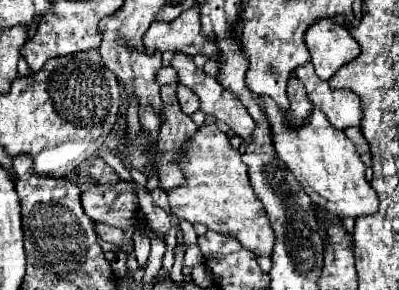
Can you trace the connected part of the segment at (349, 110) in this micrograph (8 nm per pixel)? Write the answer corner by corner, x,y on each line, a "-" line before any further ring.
312,62
296,68
296,78
304,84
306,94
314,106
318,106
328,122
340,130
360,124
360,100
354,92
334,90
328,82
320,80
312,68

